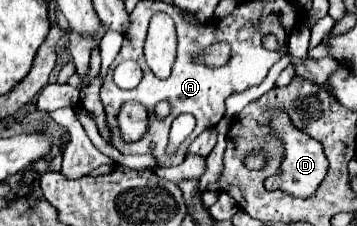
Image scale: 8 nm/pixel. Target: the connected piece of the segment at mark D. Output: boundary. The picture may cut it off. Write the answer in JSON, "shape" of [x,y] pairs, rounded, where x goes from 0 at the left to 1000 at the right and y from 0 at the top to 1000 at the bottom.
{"shape":[[[762,478],[756,496],[762,496],[762,531],[751,540],[756,593],[768,593],[779,619],[790,619],[796,699],[790,699],[779,770],[745,788],[739,823],[751,841],[790,841],[790,850],[801,850],[812,867],[829,867],[829,876],[868,876],[868,867],[885,858],[896,805],[919,770],[919,708],[913,708],[913,681],[902,664],[902,637],[891,619],[880,619],[874,602],[863,602],[857,584],[835,575],[796,487]]]}

